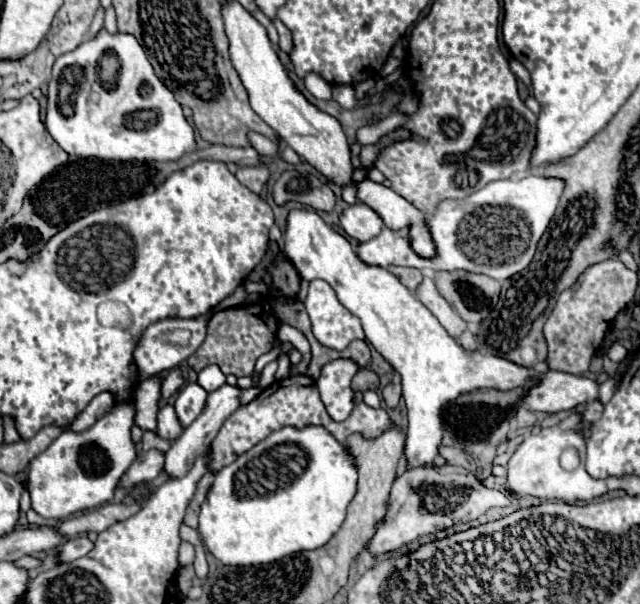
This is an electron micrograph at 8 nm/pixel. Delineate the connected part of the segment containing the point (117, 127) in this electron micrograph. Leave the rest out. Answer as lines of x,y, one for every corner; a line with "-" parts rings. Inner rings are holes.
103,26
95,38
85,40
73,52
59,56
53,64
51,80
49,80
49,94
47,94
47,116
45,126
55,142
71,156
81,158
99,158
99,160
179,160
185,152
195,150
195,134
193,128
187,124
183,116
181,104
175,100
173,92
161,84
145,50
137,42
135,36
115,32
109,34
-
113,54
117,58
117,76
113,86
99,78
99,62

